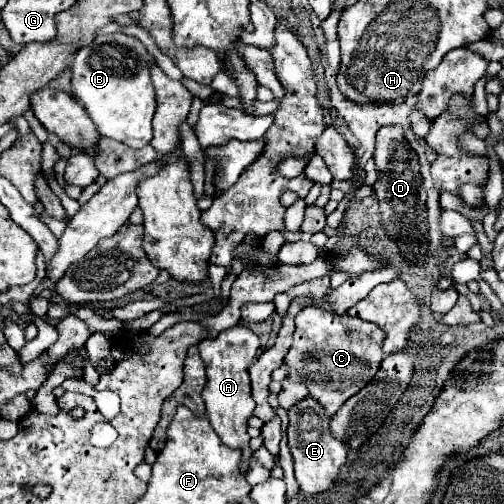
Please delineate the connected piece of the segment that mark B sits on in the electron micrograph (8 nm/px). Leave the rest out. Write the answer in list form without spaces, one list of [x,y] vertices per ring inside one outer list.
[[[126,34],[96,36],[88,46],[74,54],[72,92],[86,108],[102,136],[124,142],[130,148],[142,148],[152,140],[152,116],[156,110],[156,92],[150,78],[150,66],[156,64],[146,46]]]

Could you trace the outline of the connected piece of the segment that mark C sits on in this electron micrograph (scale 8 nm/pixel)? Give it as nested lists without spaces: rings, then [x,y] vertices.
[[[308,306],[296,316],[296,330],[292,346],[284,358],[288,366],[288,378],[292,382],[304,384],[310,396],[324,406],[328,416],[334,416],[336,410],[366,382],[378,372],[380,362],[384,360],[382,352],[382,330],[372,322],[362,322],[354,316],[340,316],[316,306]]]

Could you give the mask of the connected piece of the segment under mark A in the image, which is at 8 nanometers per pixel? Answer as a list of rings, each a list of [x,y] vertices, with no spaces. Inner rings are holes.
[[[238,324],[232,330],[220,332],[212,340],[208,338],[208,340],[200,342],[198,348],[200,348],[200,356],[206,364],[206,376],[208,376],[206,388],[202,390],[202,400],[206,404],[208,420],[226,446],[242,450],[240,472],[246,474],[250,470],[250,456],[252,456],[252,450],[248,446],[250,436],[248,436],[246,428],[248,428],[248,418],[252,416],[254,406],[256,406],[256,402],[252,400],[248,366],[254,362],[254,356],[260,348],[260,340],[250,328],[244,328],[242,324]]]

